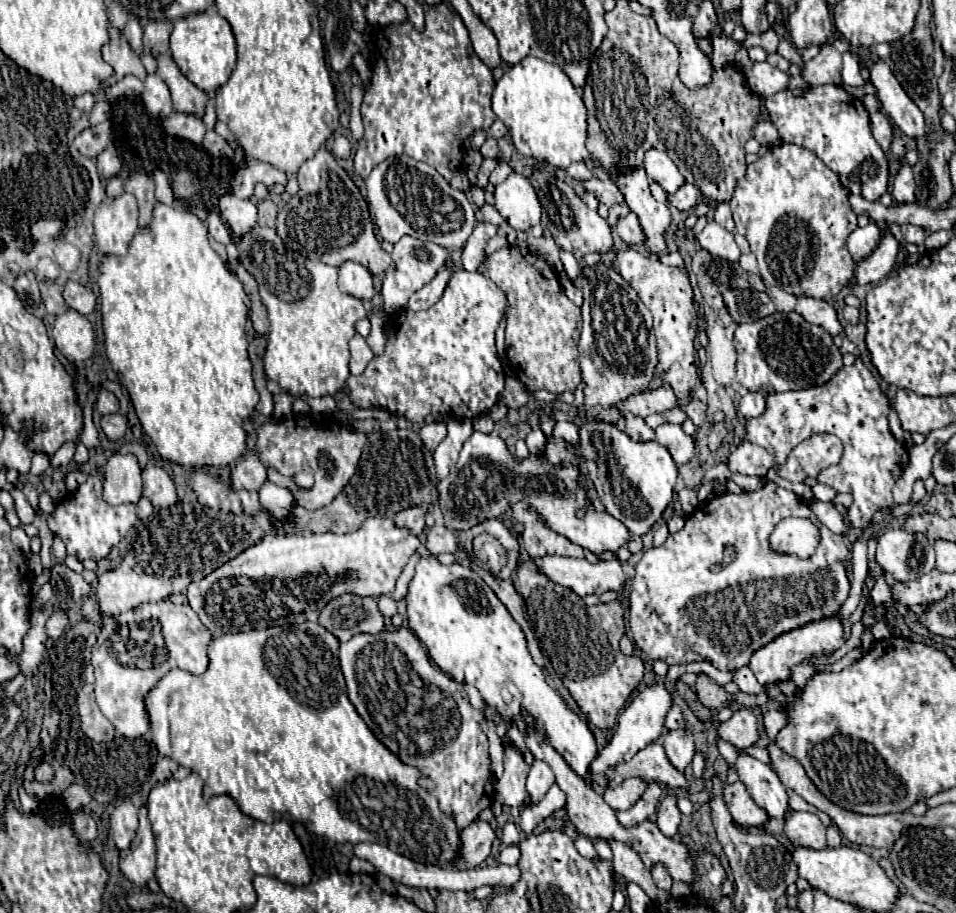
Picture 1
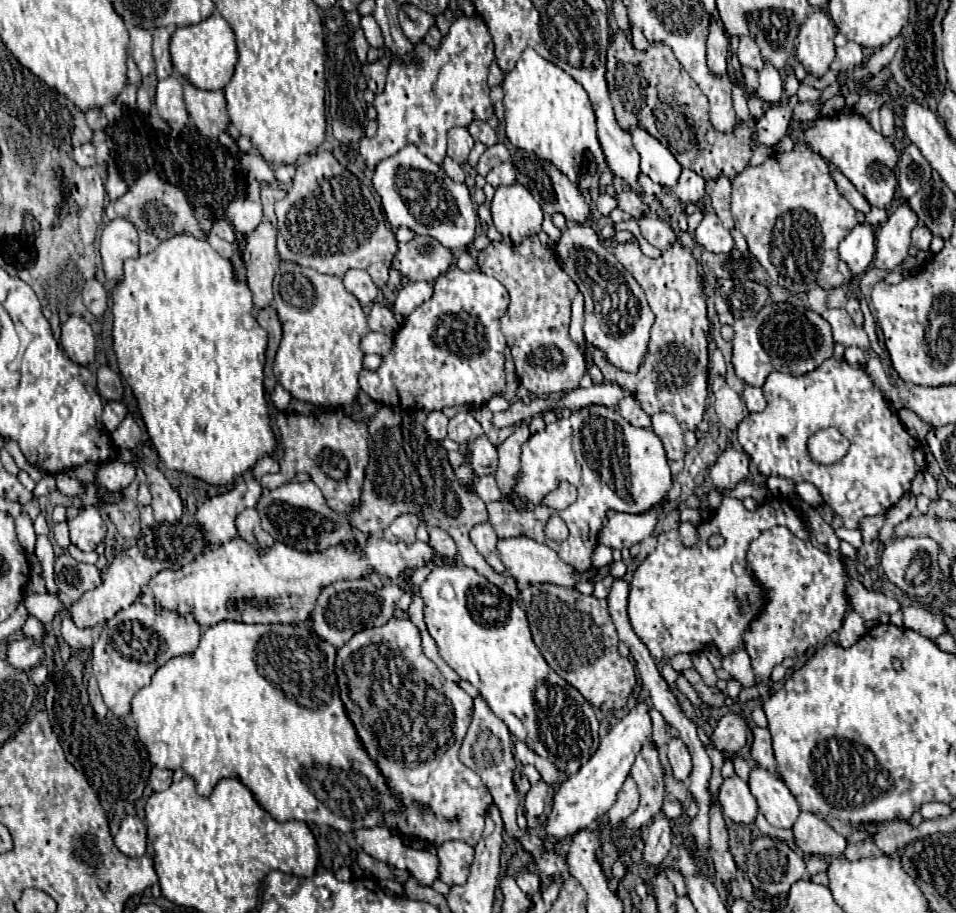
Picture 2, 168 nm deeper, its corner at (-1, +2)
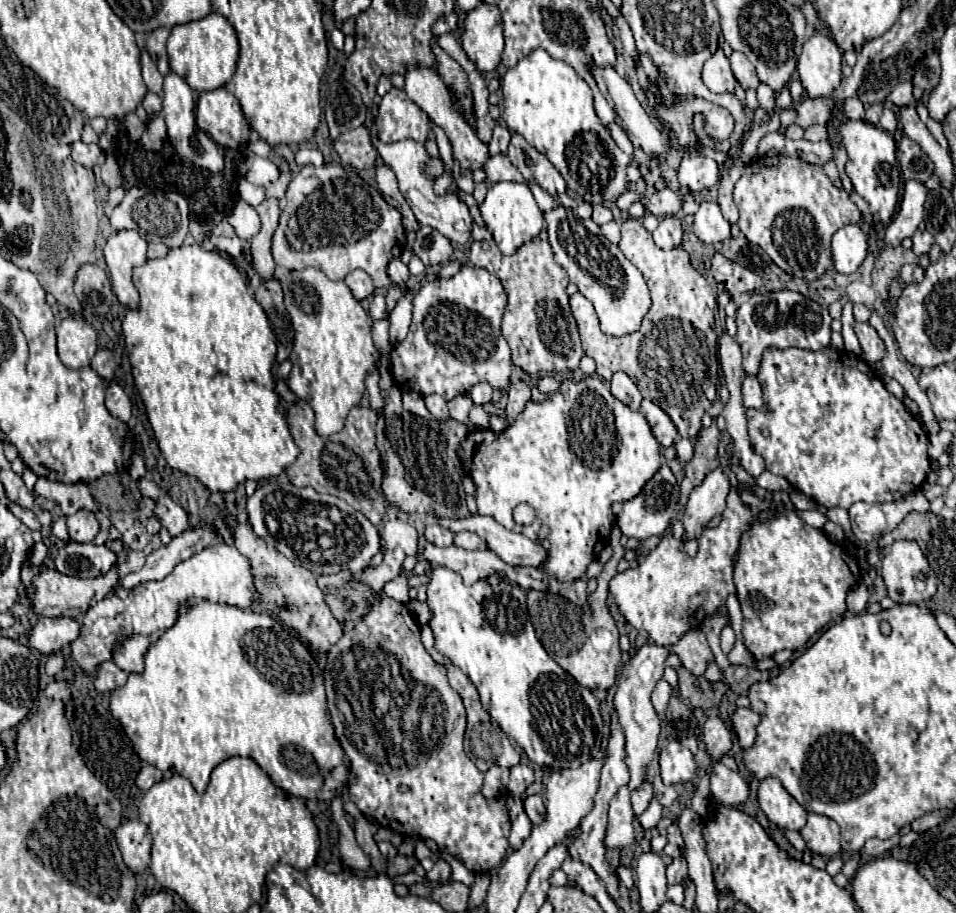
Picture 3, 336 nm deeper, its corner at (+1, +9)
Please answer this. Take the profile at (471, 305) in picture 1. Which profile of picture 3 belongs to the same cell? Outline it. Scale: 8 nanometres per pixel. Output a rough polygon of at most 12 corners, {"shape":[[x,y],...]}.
{"shape":[[499,277],[425,283],[391,351],[397,387],[507,391]]}

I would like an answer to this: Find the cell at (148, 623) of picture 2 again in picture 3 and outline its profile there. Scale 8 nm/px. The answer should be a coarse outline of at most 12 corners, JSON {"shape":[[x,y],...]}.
{"shape":[[127,635],[113,649],[125,673],[143,673],[147,635]]}

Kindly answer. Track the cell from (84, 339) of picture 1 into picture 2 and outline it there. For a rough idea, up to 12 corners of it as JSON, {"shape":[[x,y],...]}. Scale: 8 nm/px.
{"shape":[[77,316],[61,326],[65,356],[81,366],[95,362],[95,336]]}

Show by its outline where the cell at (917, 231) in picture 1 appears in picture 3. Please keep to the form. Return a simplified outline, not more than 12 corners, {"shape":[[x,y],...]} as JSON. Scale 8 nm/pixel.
{"shape":[[917,229],[913,253],[927,255],[933,245],[929,231]]}

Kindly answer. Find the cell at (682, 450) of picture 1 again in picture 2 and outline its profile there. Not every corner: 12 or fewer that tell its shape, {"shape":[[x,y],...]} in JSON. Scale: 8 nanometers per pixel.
{"shape":[[651,416],[669,460],[681,460],[687,446],[673,416]]}

